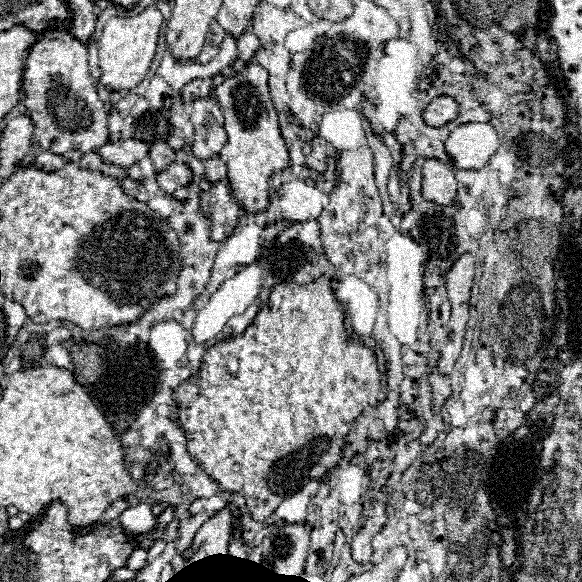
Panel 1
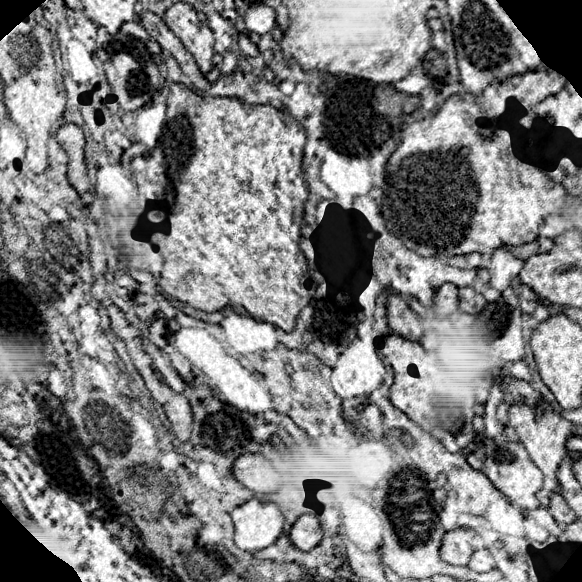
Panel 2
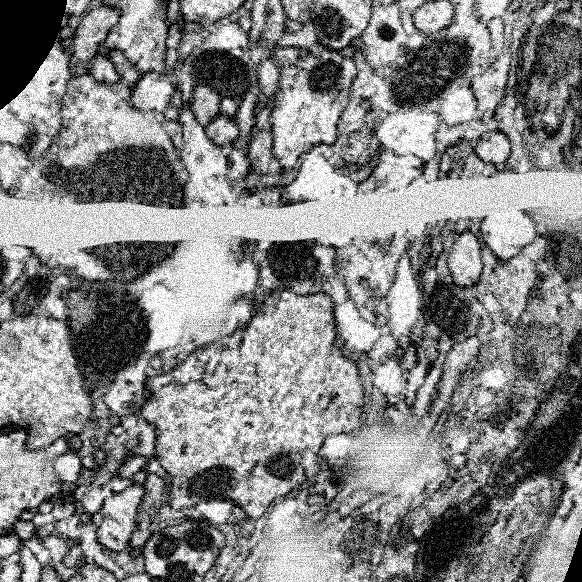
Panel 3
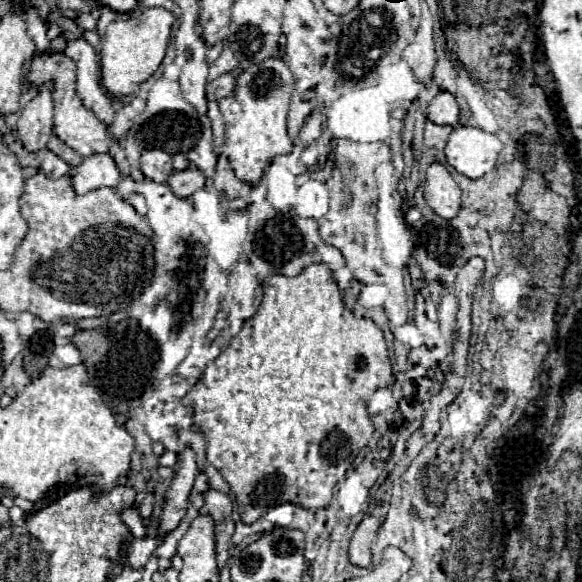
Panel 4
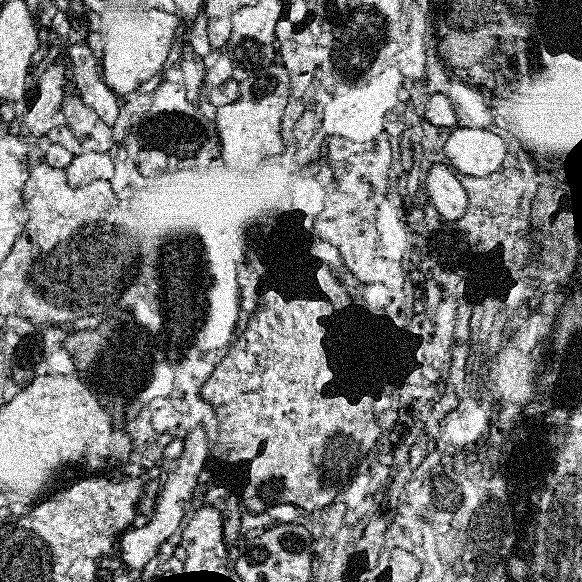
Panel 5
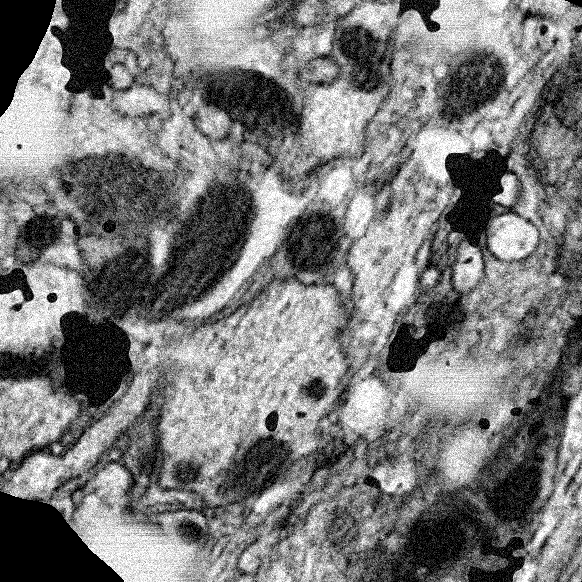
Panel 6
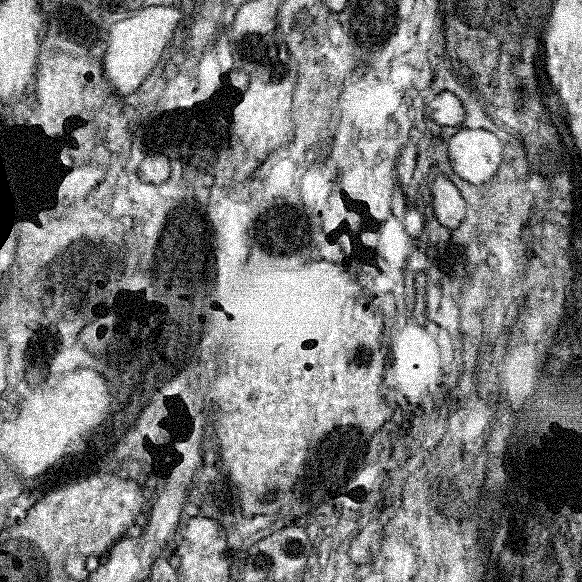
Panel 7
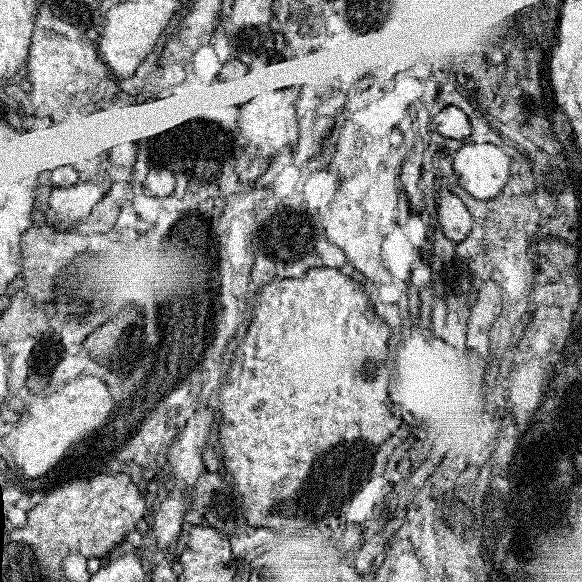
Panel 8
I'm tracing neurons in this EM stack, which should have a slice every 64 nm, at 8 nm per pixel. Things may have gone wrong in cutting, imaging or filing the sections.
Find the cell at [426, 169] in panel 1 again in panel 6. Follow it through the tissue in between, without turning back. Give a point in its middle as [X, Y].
[468, 271]

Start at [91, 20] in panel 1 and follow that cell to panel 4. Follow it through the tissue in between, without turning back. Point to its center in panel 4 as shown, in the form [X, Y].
[92, 94]

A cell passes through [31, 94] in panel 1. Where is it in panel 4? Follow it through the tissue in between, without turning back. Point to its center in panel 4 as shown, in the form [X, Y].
[77, 125]

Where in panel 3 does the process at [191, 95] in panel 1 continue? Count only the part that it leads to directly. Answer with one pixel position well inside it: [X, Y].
[283, 57]

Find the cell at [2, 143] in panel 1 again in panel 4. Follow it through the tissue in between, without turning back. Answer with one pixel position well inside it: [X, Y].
[34, 127]

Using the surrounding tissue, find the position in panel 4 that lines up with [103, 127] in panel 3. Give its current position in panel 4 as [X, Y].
[67, 215]

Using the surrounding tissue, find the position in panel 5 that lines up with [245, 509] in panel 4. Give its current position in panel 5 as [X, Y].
[250, 503]

